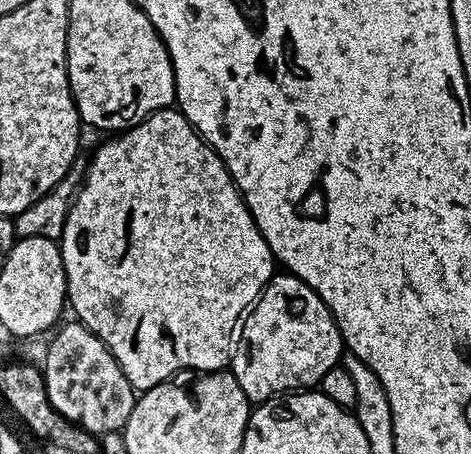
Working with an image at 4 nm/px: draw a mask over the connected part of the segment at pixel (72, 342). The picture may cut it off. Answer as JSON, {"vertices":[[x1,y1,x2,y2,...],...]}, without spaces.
{"vertices":[[65,322,55,332,57,335,49,341,42,362,50,401,58,414,97,437,111,431,123,432,126,421,130,421,138,392,130,385,126,373,122,373,107,345,86,324,71,322]]}

